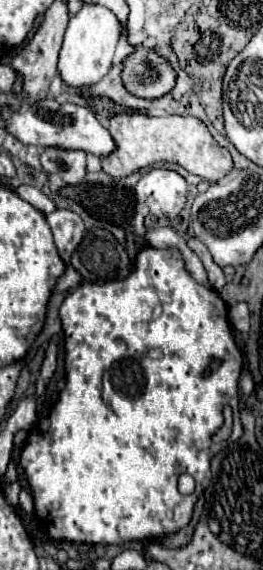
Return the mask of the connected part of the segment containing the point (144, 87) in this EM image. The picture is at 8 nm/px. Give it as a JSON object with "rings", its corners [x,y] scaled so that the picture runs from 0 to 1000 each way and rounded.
{"rings":[[[517,81],[517,88],[471,109],[471,126],[464,126],[471,151],[487,154],[487,161],[502,161],[510,168],[532,168],[532,172],[624,168],[662,151],[662,137],[669,137],[669,130],[639,116],[639,109],[624,102],[608,102],[586,88],[548,88],[540,81]]]}

